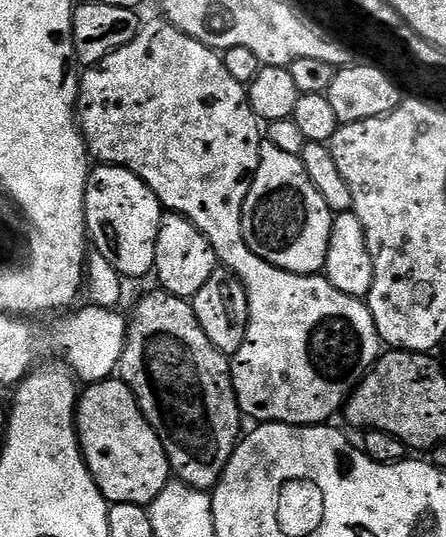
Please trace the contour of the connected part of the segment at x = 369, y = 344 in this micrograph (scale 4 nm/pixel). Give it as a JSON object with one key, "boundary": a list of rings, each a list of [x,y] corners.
{"boundary":[[[159,21],[160,23],[145,22],[141,26],[138,37],[130,41],[130,45],[122,45],[118,49],[95,65],[87,68],[88,72],[83,72],[80,81],[80,98],[78,100],[78,122],[80,131],[84,134],[84,143],[88,146],[89,156],[97,164],[111,165],[114,167],[125,167],[132,171],[136,176],[146,184],[154,194],[158,196],[161,204],[169,212],[185,215],[186,218],[201,231],[210,241],[214,249],[217,260],[227,270],[233,271],[242,281],[244,292],[248,298],[248,328],[246,341],[242,341],[242,349],[231,356],[232,364],[232,384],[236,394],[236,403],[240,406],[241,412],[248,415],[257,424],[262,423],[290,423],[293,425],[324,425],[329,422],[328,419],[336,410],[343,408],[347,404],[348,396],[356,390],[361,381],[372,370],[376,360],[382,354],[382,344],[380,334],[374,325],[374,317],[370,313],[367,302],[364,299],[355,299],[330,285],[330,281],[323,274],[315,275],[295,275],[289,271],[283,271],[280,267],[275,267],[267,263],[262,257],[258,257],[246,245],[244,234],[242,233],[242,209],[246,197],[252,188],[252,178],[256,176],[258,161],[260,160],[260,145],[262,142],[262,123],[257,119],[256,114],[252,112],[252,107],[248,103],[248,92],[245,84],[234,81],[230,73],[226,73],[226,65],[223,58],[213,48],[200,43],[194,37],[182,33],[173,23]]]}

